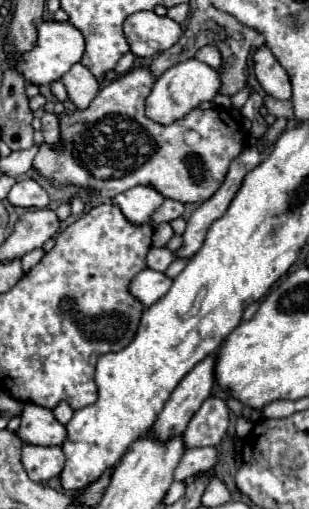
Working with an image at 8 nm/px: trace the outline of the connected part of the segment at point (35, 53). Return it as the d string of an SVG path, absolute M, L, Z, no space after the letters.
M40 22L38 24L38 42L32 52L20 58L18 70L30 84L52 84L54 80L60 80L76 62L80 62L84 54L84 36L78 28L74 28L70 22Z

